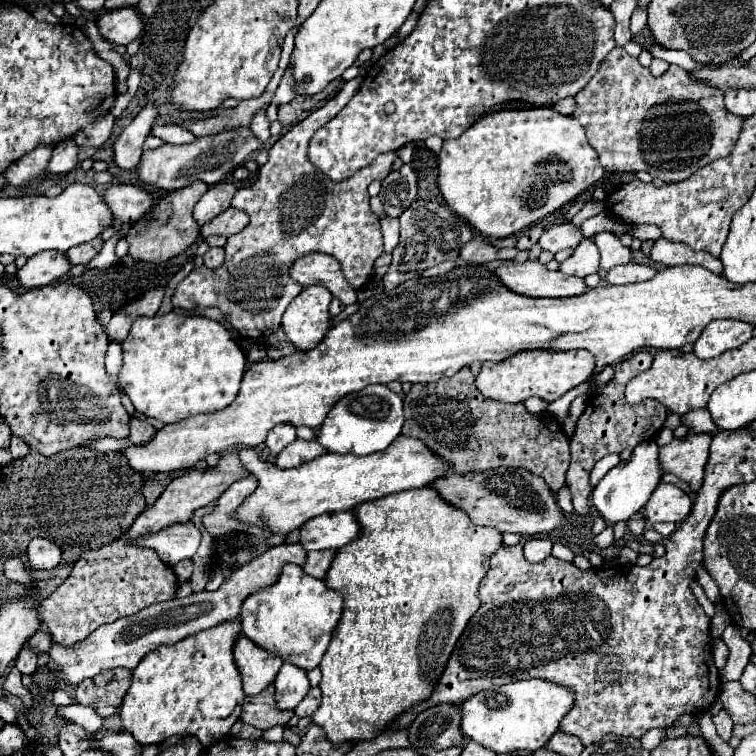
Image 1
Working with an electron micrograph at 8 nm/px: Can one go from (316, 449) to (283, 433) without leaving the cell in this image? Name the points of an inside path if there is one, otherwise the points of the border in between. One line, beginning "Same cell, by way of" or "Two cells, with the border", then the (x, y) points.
Two cells, with the border (273, 458), (275, 458), (284, 448), (286, 448), (288, 444), (292, 444), (292, 442), (294, 442), (294, 440), (297, 439)

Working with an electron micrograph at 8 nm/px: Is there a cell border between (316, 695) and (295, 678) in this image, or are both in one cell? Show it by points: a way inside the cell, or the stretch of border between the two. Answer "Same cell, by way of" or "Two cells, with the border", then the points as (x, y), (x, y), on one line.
Two cells, with the border (294, 711), (296, 709), (296, 706), (298, 706), (298, 704), (300, 704), (300, 702), (304, 700), (306, 694), (308, 694), (311, 687)

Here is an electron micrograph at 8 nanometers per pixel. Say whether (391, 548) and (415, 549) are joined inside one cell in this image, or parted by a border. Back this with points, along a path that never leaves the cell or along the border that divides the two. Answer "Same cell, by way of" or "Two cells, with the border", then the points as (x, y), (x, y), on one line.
Same cell, by way of (393, 541), (406, 534)

